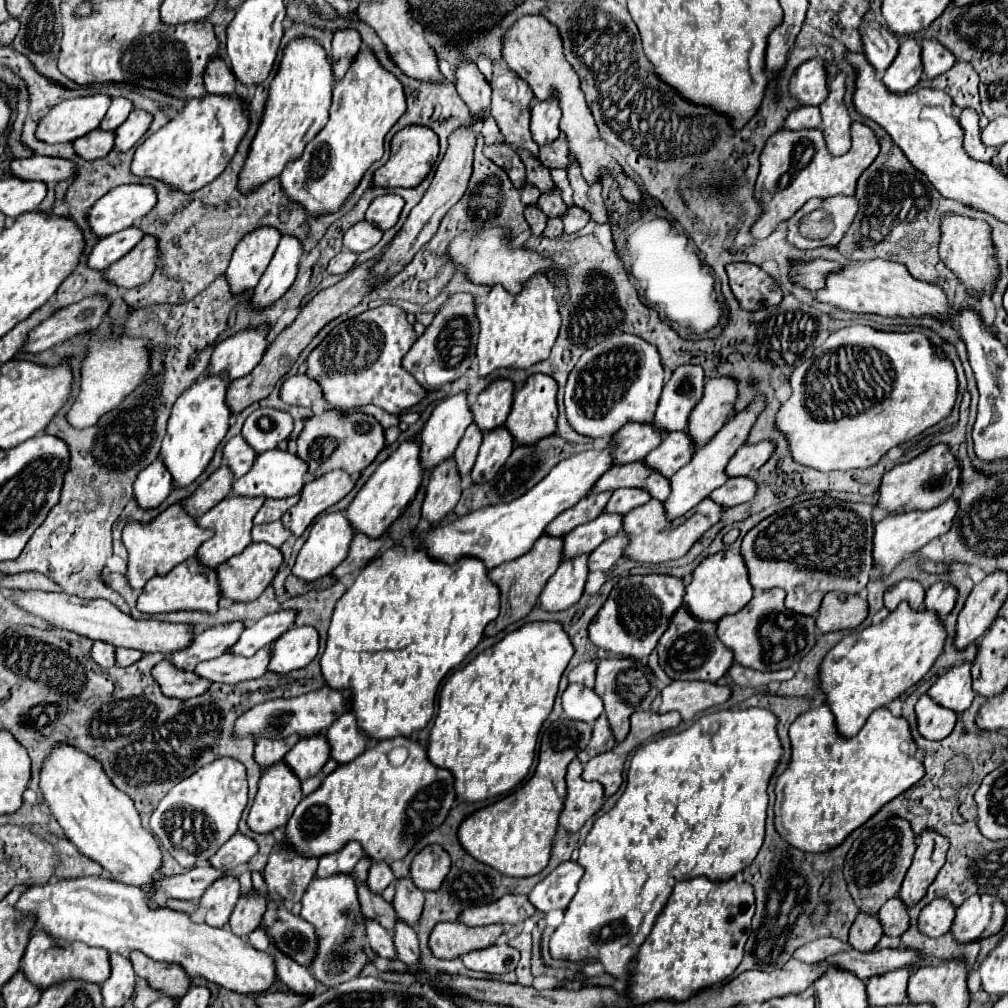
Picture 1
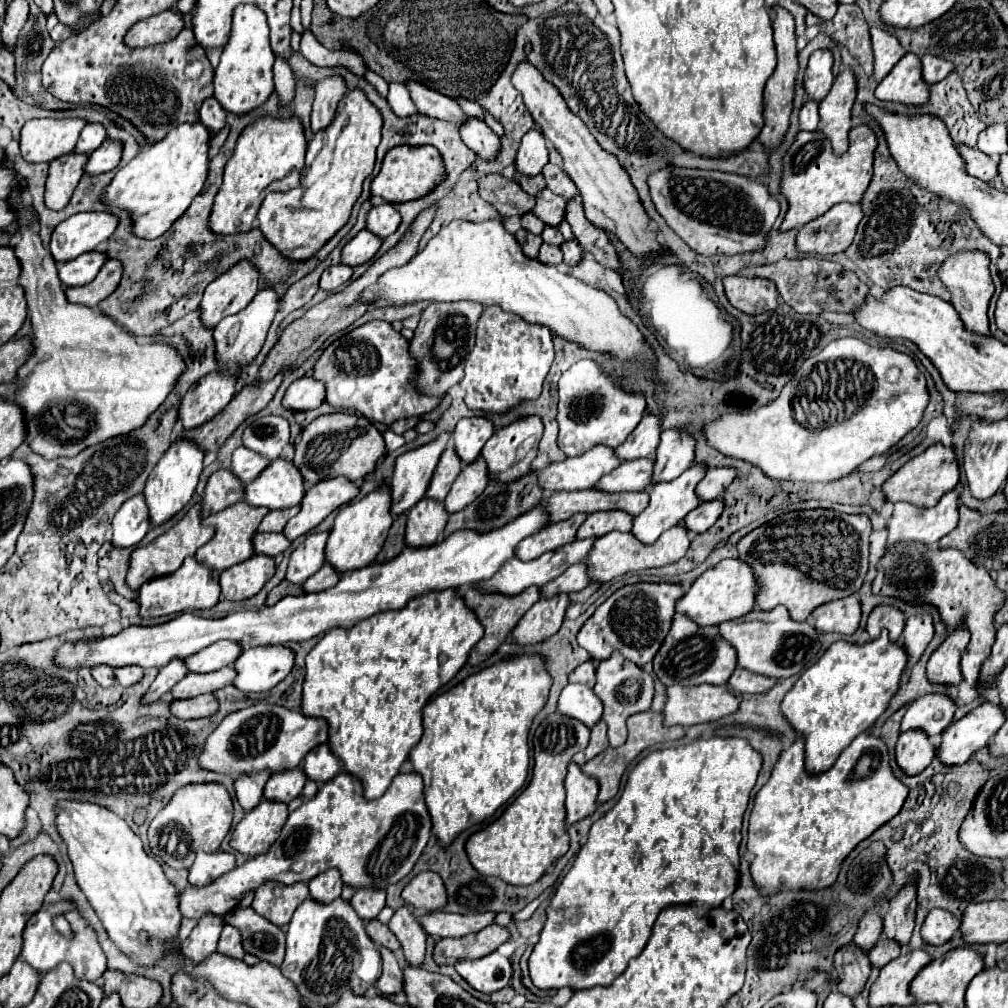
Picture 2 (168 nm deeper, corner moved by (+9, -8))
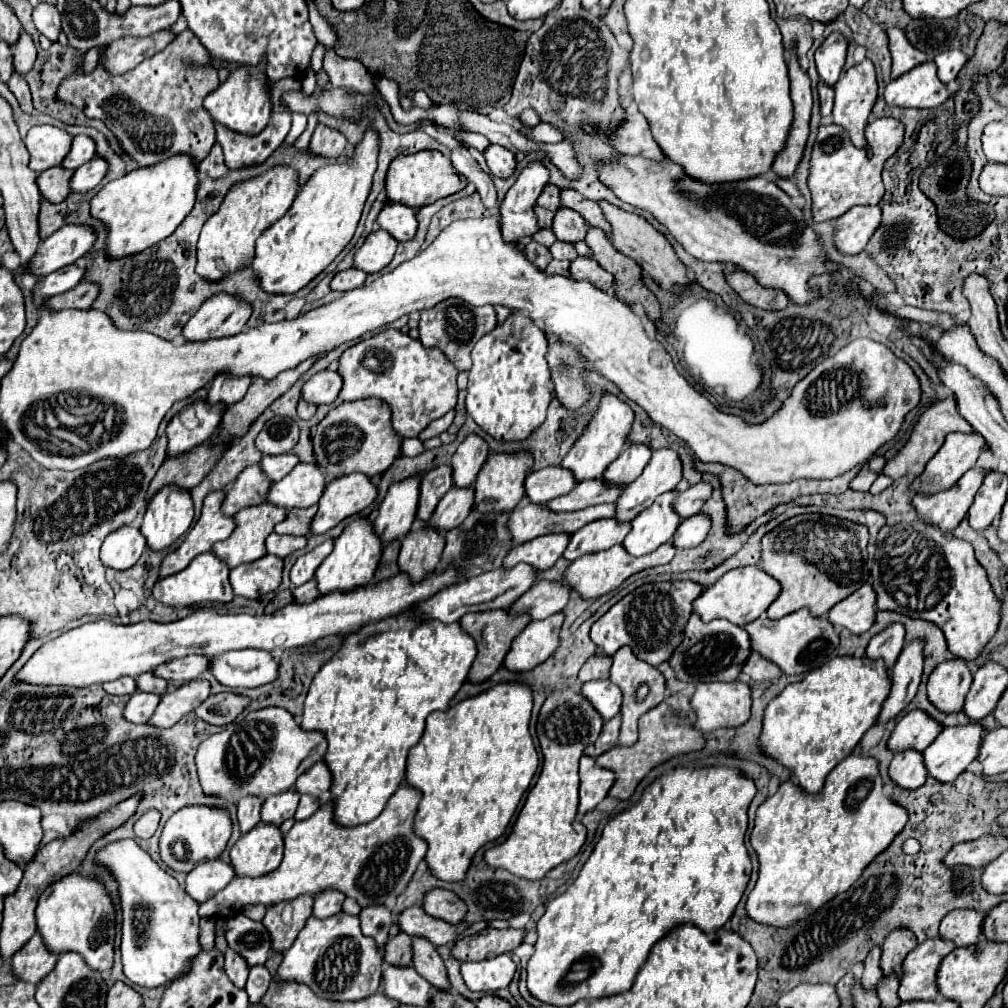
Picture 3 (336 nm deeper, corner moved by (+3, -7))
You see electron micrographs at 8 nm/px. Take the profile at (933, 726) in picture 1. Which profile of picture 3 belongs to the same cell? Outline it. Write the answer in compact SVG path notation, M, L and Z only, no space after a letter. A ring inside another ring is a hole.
M907 748L899 754L895 754L895 758L889 766L889 776L901 788L915 790L915 788L923 786L927 780L927 768L923 762L923 752Z

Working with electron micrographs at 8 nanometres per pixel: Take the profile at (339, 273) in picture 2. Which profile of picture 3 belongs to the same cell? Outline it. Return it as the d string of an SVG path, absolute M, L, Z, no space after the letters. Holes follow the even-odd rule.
M349 268L349 270L343 270L343 272L337 272L331 280L331 290L339 290L339 292L347 292L347 290L353 290L353 288L359 288L363 286L365 282L365 272L357 270L357 268Z

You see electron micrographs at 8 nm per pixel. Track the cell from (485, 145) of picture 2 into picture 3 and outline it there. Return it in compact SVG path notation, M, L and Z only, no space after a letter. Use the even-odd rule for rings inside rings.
M489 144L485 150L483 150L483 156L485 156L485 162L487 162L487 168L491 170L491 174L495 178L509 178L515 170L515 154L509 152L505 146L499 146L499 144Z

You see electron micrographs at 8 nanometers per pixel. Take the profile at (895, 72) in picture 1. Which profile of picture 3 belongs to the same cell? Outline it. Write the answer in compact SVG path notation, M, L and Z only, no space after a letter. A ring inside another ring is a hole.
M931 60L885 86L885 102L899 108L937 108L949 94L947 86L937 78L937 66Z

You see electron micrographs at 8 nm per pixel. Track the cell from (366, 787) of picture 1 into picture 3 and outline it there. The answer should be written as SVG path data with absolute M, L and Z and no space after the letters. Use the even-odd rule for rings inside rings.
M401 786L387 802L385 810L371 822L359 826L339 826L335 822L335 802L325 802L317 812L285 834L285 856L277 870L251 878L235 876L221 892L199 904L199 916L229 918L245 904L277 904L301 894L319 894L325 888L337 888L355 898L361 906L395 906L395 898L407 888L415 866L427 854L427 842L415 834L415 816L421 790Z

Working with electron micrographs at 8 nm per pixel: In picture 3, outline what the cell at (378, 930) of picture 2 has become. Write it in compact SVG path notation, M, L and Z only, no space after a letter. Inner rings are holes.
M399 932L397 936L389 938L385 948L385 962L395 964L395 966L409 966L411 964L411 936L405 932Z

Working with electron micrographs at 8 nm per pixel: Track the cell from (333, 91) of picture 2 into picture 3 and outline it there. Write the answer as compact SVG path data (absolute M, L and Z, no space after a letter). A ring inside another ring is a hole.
M317 124L315 132L313 132L313 138L311 138L311 144L309 148L325 158L335 158L335 156L341 156L343 150L347 146L347 138L335 130L335 128L329 128L325 124Z

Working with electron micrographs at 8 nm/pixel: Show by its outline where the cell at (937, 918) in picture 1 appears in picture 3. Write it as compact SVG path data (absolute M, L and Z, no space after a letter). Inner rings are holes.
M953 910L949 912L939 926L941 940L949 940L955 946L971 946L979 940L983 914L977 910Z

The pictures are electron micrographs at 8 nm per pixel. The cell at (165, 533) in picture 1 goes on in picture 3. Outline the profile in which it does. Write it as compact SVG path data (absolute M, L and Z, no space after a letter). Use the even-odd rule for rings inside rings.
M219 490L219 492L211 492L205 498L201 516L195 522L195 526L185 534L183 542L179 544L179 548L169 552L161 560L159 578L165 578L165 576L181 572L183 568L187 568L187 564L195 556L199 556L203 552L209 552L215 542L225 540L225 538L231 536L231 532L235 528L235 522L233 522L231 516L225 516L221 512L223 496L225 496L225 492Z

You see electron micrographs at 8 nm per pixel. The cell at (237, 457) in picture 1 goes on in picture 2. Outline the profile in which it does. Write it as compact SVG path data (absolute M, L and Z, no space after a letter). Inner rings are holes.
M239 447L233 453L233 463L231 463L231 471L243 481L243 483L251 483L251 479L255 479L263 467L271 465L271 459L247 449L247 447Z

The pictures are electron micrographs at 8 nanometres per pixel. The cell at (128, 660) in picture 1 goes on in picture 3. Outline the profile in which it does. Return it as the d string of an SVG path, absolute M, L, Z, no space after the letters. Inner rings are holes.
M145 672L141 676L135 678L137 682L137 688L143 690L143 692L155 692L155 694L165 694L167 690L167 680L163 678L157 678L153 672Z

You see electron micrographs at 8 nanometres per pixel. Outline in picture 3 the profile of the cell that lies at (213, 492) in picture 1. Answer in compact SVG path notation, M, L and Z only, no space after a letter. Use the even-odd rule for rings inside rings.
M247 466L235 482L225 490L225 500L221 504L223 514L233 516L237 510L245 506L255 506L265 502L265 494L269 492L271 482L261 474L259 466Z

